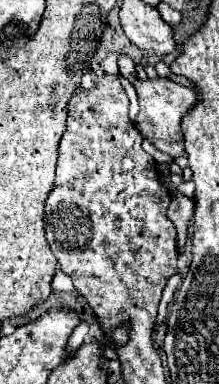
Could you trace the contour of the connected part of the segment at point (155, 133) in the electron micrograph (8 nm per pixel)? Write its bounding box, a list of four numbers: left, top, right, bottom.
[132,78,196,158]

